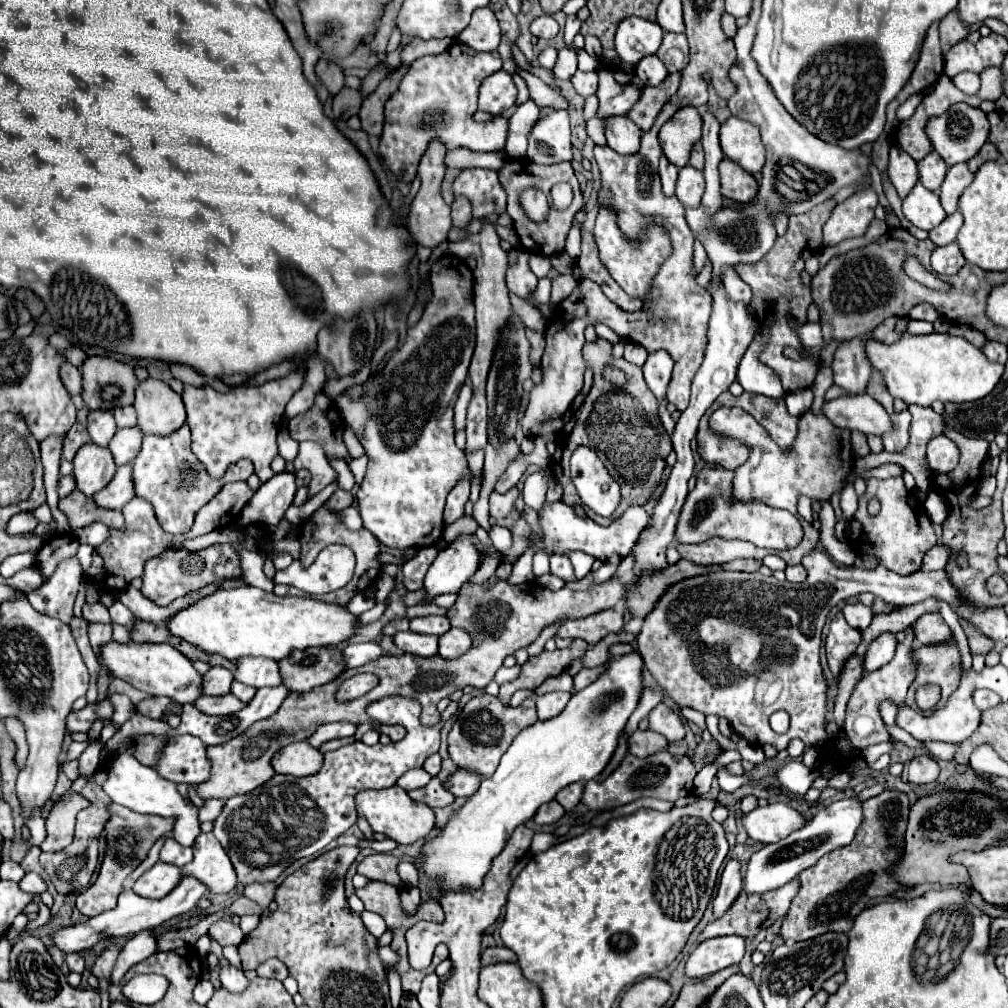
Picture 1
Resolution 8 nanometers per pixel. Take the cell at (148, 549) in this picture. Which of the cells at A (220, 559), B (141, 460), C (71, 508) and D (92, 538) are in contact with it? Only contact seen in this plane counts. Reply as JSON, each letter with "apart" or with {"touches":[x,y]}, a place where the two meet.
{"A":{"touches":[147,560]},"B":{"touches":[153,509]},"C":{"touches":[123,522]},"D":{"touches":[104,541]}}

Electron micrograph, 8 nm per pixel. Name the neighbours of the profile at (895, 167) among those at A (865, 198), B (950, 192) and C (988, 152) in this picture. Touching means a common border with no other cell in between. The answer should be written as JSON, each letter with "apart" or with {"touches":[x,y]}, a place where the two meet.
{"A":"apart","B":"apart","C":"apart"}

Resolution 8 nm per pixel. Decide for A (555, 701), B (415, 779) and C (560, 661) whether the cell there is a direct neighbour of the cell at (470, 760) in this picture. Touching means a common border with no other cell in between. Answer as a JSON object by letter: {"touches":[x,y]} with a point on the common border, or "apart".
{"A":{"touches":[536,707]},"B":"apart","C":{"touches":[502,701]}}

